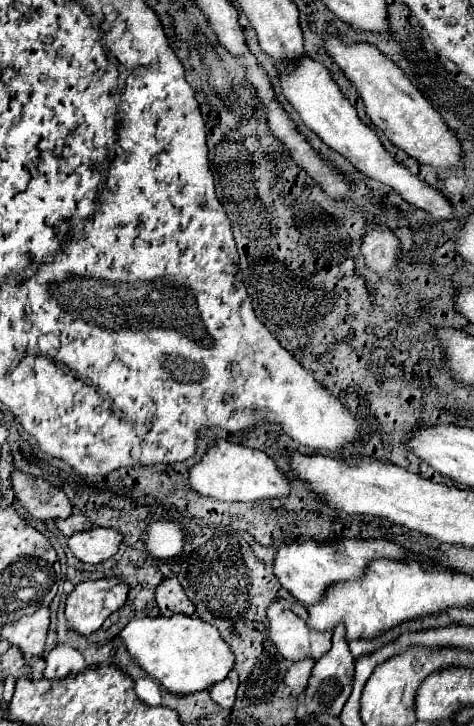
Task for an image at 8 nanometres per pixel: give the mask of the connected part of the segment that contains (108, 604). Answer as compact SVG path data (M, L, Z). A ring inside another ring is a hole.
M118 578L76 584L66 598L66 620L78 634L96 632L102 622L126 602L128 586Z

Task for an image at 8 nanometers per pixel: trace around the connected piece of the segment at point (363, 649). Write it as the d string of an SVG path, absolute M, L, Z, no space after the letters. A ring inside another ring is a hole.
M378 638L376 640L354 640L350 644L350 652L354 656L354 660L358 660L360 656L368 656L368 652L376 652L378 650Z

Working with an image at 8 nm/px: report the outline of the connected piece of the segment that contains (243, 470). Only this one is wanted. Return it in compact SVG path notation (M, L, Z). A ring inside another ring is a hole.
M226 440L216 442L202 460L190 468L190 486L202 494L222 502L256 502L264 498L284 498L290 494L290 480L276 462L260 450L252 450Z

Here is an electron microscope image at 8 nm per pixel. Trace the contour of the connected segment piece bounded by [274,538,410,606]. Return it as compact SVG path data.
M342 538L336 542L326 542L326 544L316 544L314 540L308 540L304 544L282 546L276 552L274 574L278 576L280 584L298 602L312 606L312 604L320 604L320 600L324 600L324 592L328 592L328 588L332 588L332 584L360 580L364 576L364 570L368 568L368 564L376 558L410 560L410 552L388 540L346 540L346 538Z

